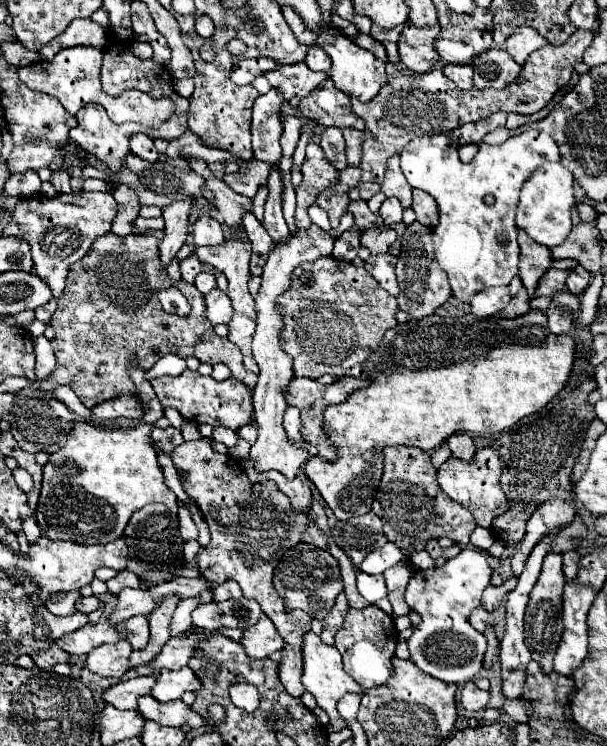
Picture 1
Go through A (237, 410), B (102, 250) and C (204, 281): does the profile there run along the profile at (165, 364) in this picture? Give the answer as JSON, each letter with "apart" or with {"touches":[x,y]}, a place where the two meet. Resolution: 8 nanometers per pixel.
{"A":{"touches":[168,375]},"B":{"touches":[166,354]},"C":"apart"}

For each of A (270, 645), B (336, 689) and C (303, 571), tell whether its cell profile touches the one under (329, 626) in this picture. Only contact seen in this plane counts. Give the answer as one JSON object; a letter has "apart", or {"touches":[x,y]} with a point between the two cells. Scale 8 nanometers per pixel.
{"A":"apart","B":{"touches":[325,642]},"C":{"touches":[333,604]}}

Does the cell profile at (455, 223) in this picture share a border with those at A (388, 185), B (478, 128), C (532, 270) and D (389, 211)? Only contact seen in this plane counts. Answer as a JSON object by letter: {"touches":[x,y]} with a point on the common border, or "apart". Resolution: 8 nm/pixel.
{"A":{"touches":[403,172]},"B":{"touches":[453,138]},"C":{"touches":[519,252]},"D":"apart"}

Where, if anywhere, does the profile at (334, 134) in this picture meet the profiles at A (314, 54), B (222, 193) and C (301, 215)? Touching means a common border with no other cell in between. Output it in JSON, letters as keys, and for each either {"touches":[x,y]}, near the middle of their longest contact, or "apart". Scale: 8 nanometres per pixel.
{"A":"apart","B":"apart","C":{"touches":[328,159]}}

